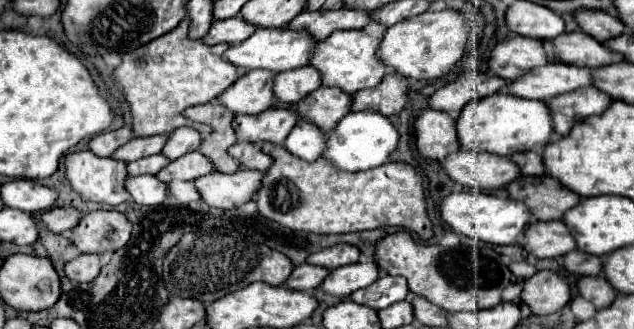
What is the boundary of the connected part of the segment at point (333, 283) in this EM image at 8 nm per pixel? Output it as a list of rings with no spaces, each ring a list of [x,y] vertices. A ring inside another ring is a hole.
[[[356,262],[356,264],[348,264],[348,266],[332,270],[328,278],[322,280],[322,286],[318,288],[330,296],[346,298],[354,290],[370,286],[378,276],[380,276],[380,270],[378,266],[374,266],[374,262],[368,262],[368,264]]]

